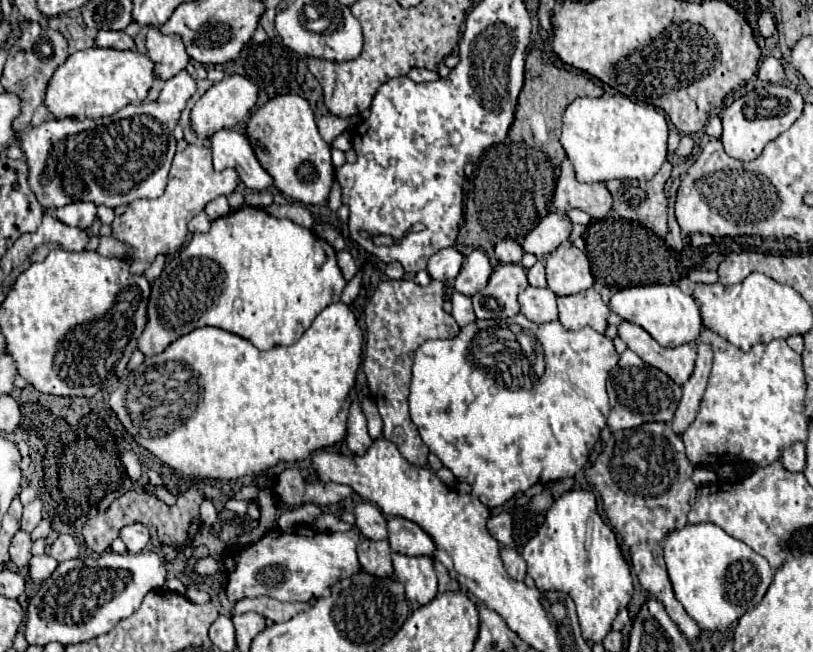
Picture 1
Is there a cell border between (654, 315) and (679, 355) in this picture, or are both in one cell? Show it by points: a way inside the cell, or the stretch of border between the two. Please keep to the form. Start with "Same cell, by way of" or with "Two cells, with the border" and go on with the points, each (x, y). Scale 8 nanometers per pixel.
Two cells, with the border (628, 321), (644, 328), (648, 334), (652, 335), (652, 338), (656, 339), (656, 342), (660, 343), (660, 346), (674, 347), (685, 343), (696, 344)

